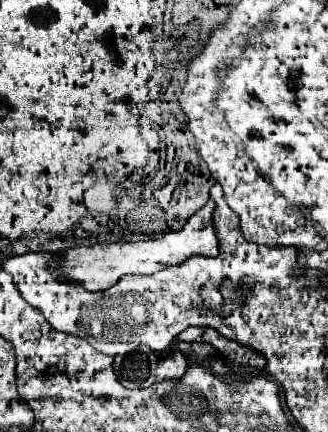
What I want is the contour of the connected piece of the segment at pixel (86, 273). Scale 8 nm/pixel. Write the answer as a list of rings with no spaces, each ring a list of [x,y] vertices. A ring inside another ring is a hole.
[[[208,202],[204,208],[200,208],[178,232],[164,232],[160,238],[144,240],[144,242],[112,242],[112,244],[94,244],[94,246],[80,246],[70,248],[66,252],[66,264],[62,268],[52,268],[60,276],[72,280],[74,284],[84,286],[86,290],[98,290],[98,288],[110,288],[110,284],[116,284],[120,276],[126,274],[154,274],[158,270],[180,266],[192,256],[218,256],[218,238],[214,236],[212,228],[212,210],[214,202]]]

